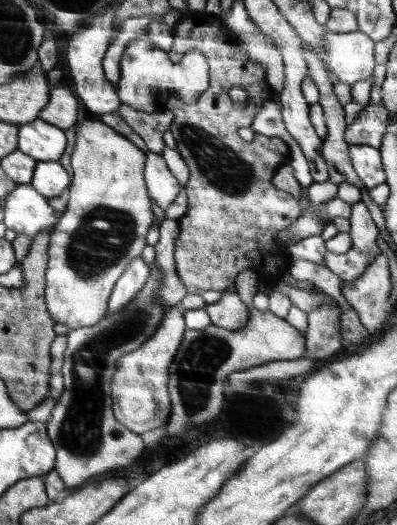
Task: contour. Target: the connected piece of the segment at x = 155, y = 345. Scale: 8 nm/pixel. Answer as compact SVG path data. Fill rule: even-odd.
M170 306L164 321L160 323L152 337L144 341L140 348L122 355L118 360L111 385L114 417L139 436L144 431L162 427L168 422L171 415L168 366L182 343L185 331L184 317L180 309Z

